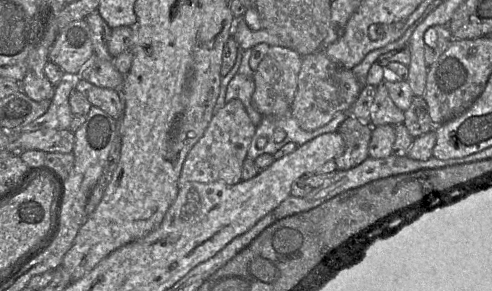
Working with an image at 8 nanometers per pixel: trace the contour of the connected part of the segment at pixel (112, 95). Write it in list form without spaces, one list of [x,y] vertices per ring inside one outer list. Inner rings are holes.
[[[75,77],[75,89],[81,92],[92,106],[105,111],[113,119],[119,120],[122,117],[124,97],[117,90],[97,87],[80,77]]]

